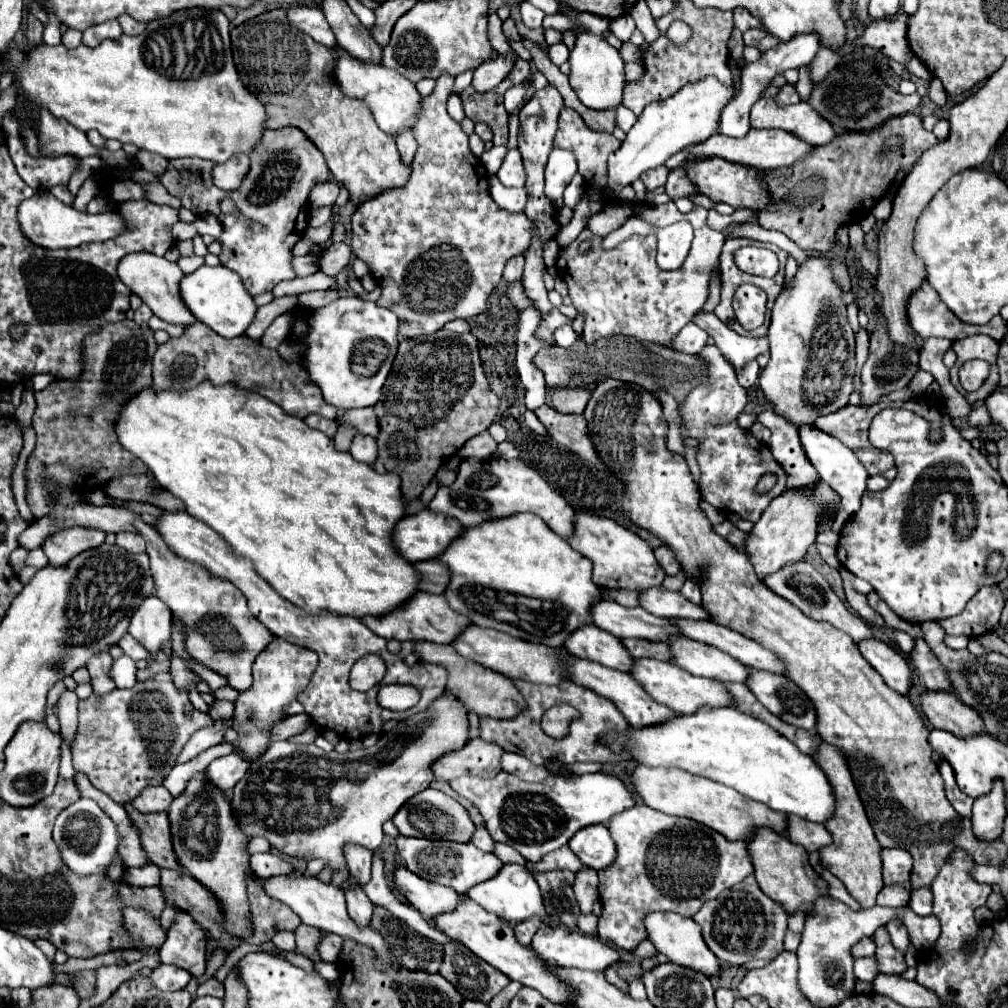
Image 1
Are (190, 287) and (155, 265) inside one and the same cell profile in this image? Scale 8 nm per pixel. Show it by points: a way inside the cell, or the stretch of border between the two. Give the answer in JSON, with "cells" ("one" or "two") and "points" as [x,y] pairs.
{"cells":"two","points":[[185,274],[179,284],[179,294],[183,304],[191,311],[196,321]]}

